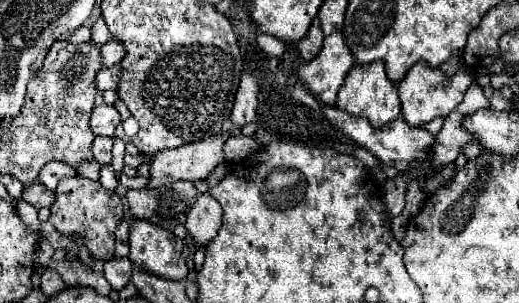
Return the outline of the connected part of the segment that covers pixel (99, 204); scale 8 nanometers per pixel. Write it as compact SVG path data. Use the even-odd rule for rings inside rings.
M84 176L62 178L56 188L56 200L52 204L50 222L62 232L74 232L86 238L86 246L96 258L110 258L114 254L114 230L122 218L124 204L116 192L108 192L98 180L88 180Z

